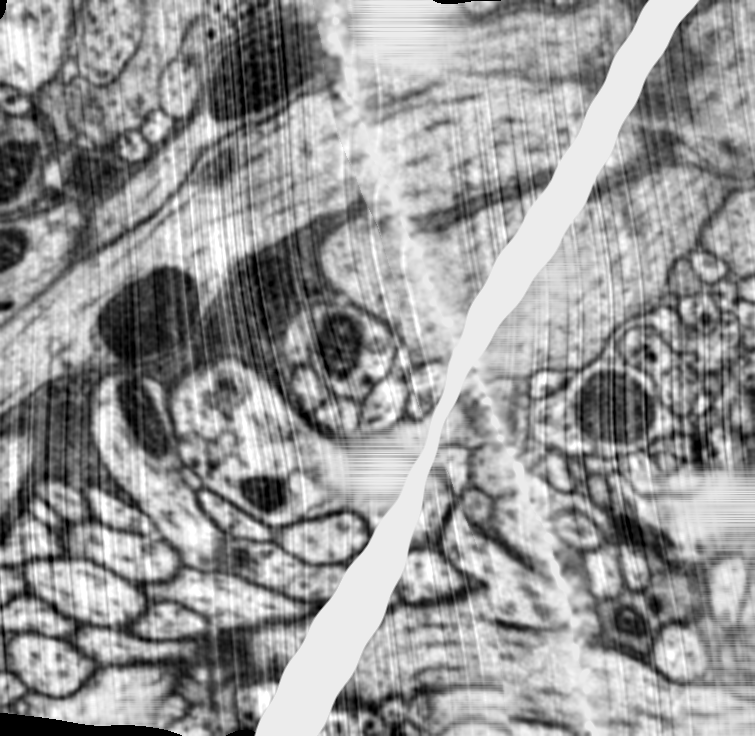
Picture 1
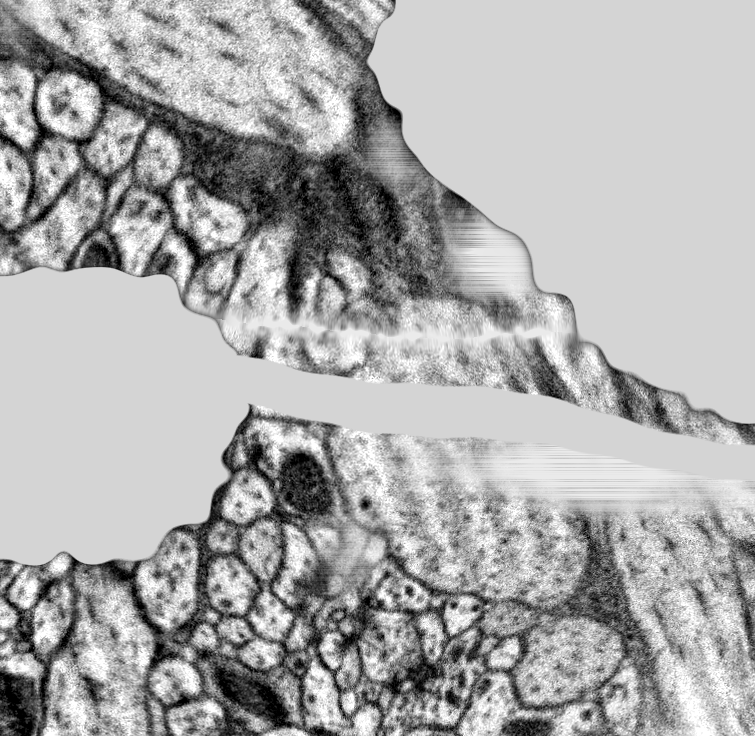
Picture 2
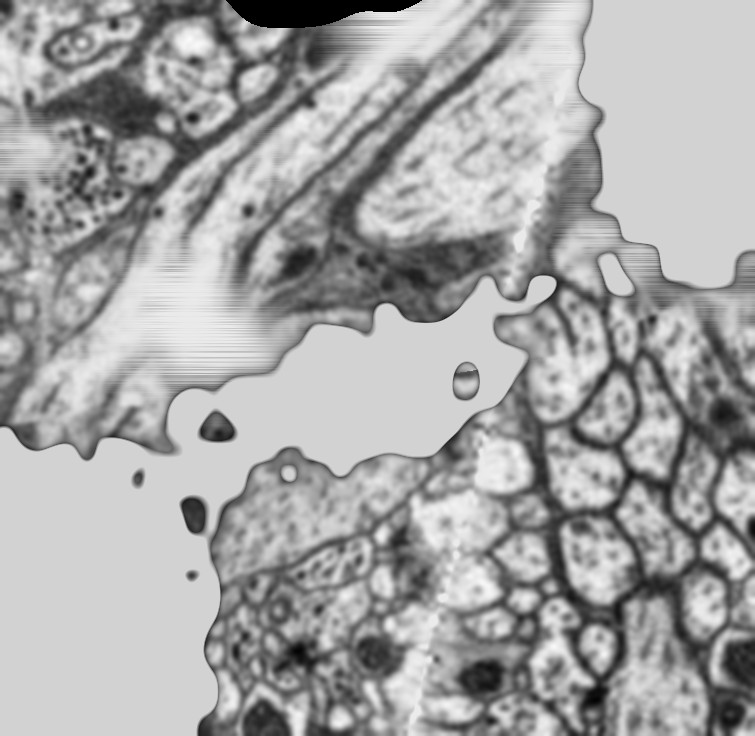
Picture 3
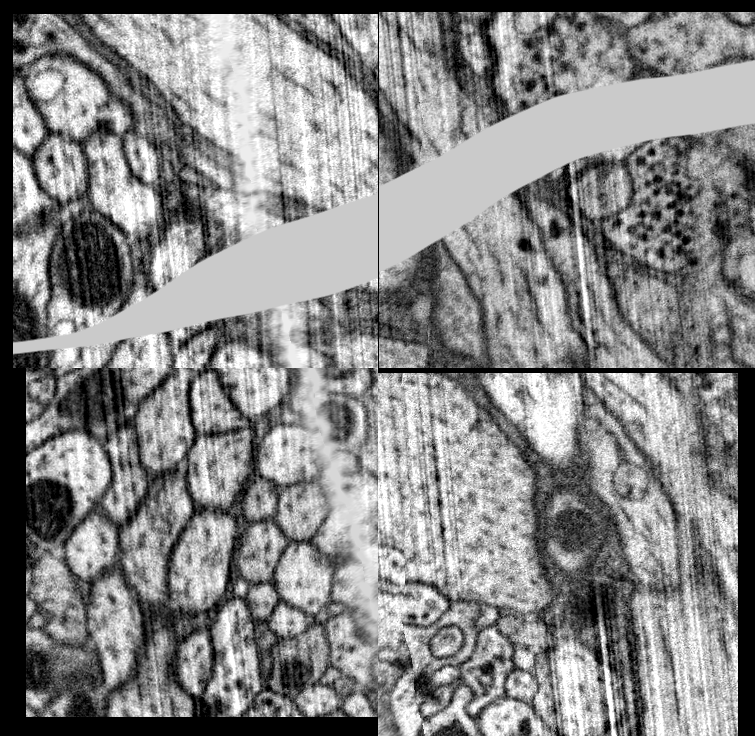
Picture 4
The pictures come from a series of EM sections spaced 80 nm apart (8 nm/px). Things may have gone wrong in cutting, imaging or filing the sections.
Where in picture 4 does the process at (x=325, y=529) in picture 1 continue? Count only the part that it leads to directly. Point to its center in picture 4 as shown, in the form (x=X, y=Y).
(x=211, y=413)

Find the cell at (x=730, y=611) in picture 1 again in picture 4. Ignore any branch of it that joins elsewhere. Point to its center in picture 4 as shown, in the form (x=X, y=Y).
(x=318, y=701)

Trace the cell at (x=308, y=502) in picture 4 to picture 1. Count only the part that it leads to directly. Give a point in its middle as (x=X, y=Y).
(x=495, y=467)

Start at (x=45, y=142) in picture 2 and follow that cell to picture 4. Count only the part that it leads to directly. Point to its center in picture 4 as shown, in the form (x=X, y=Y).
(x=59, y=165)

